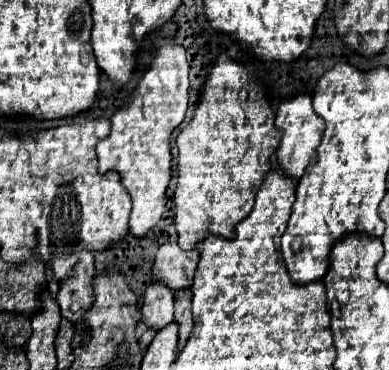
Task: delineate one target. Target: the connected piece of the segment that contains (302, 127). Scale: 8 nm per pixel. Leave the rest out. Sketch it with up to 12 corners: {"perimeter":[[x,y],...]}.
{"perimeter":[[308,94],[280,104],[278,164],[292,180],[316,162],[324,120]]}

